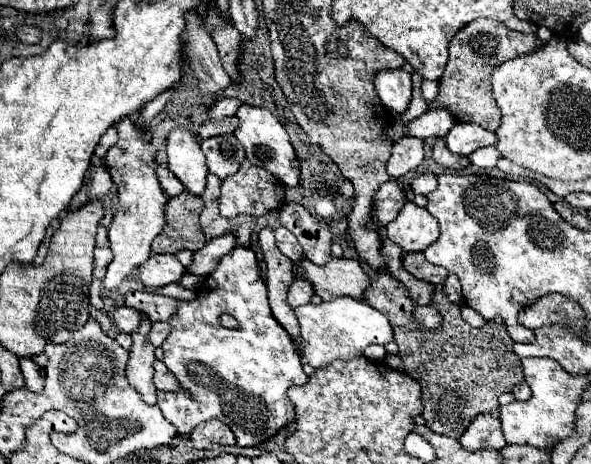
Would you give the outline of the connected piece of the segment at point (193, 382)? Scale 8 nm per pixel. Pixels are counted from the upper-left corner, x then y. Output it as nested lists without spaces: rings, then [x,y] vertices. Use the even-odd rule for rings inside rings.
[[[235,247],[231,253],[227,253],[221,259],[219,267],[205,279],[201,291],[197,291],[197,297],[189,301],[183,299],[179,301],[177,313],[169,319],[169,325],[171,325],[169,337],[161,345],[165,353],[163,363],[175,373],[183,389],[189,391],[193,397],[197,397],[193,399],[185,393],[157,393],[159,409],[177,427],[179,435],[189,435],[199,423],[217,417],[231,427],[231,431],[237,437],[237,445],[251,447],[273,437],[281,427],[287,425],[287,421],[295,417],[293,405],[287,397],[287,389],[293,385],[307,383],[307,375],[301,367],[301,359],[297,357],[289,333],[281,329],[279,321],[271,313],[267,301],[267,287],[261,279],[257,255],[253,249]],[[221,313],[233,315],[239,323],[239,329],[223,327],[219,323]]]

